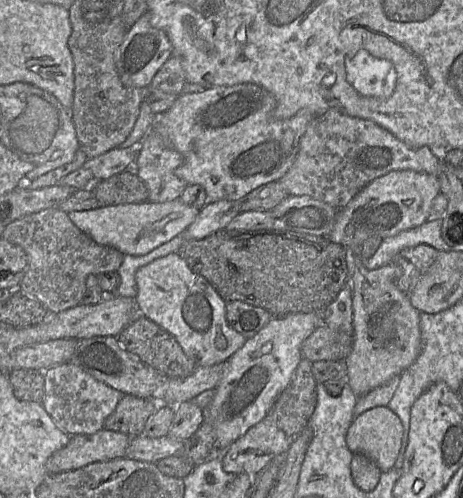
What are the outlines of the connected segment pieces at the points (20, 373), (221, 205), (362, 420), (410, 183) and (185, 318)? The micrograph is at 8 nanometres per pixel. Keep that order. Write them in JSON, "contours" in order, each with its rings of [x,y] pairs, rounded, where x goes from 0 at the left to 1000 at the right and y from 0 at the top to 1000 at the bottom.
{"contours":[[[[37,739],[15,753],[37,801],[91,811],[95,801],[93,743]]],[[[473,402],[445,410],[395,470],[400,480],[438,480],[473,462],[516,430],[508,404]]],[[[836,815],[801,819],[765,839],[747,871],[760,912],[782,912],[816,940],[851,940],[870,880],[864,839]]],[[[892,341],[842,343],[795,367],[749,412],[730,420],[721,456],[704,476],[743,498],[758,498],[780,518],[778,500],[795,478],[847,476],[929,440],[935,432],[933,404],[948,388],[944,353]]],[[[382,508],[339,518],[292,548],[298,633],[307,633],[365,667],[423,735],[486,729],[533,681],[495,655],[486,612],[464,578],[434,552],[410,542]]]]}

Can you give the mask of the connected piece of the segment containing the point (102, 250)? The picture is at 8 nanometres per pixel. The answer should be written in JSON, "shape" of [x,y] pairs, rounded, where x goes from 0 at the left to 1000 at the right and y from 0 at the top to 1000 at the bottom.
{"shape":[[[127,418],[95,420],[37,440],[2,462],[2,476],[45,494],[58,512],[60,534],[37,580],[82,602],[106,629],[125,629],[175,608],[188,580],[188,556],[225,546],[253,546],[268,518],[268,510],[253,500],[210,490],[171,462],[145,428]]]}

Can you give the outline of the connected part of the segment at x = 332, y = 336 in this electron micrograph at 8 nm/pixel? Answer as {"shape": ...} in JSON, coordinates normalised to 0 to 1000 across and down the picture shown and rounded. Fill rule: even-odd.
{"shape":[[[691,651],[676,669],[661,679],[648,697],[654,721],[670,727],[685,725],[745,725],[756,713],[765,687],[762,671],[721,665],[700,651]]]}

